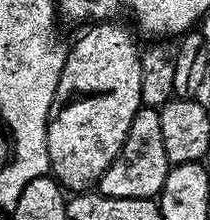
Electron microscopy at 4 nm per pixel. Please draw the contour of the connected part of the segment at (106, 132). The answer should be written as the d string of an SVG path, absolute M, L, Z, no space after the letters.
M119 21L96 22L86 28L88 31L75 44L70 44L67 60L57 81L57 93L51 106L51 119L47 122L49 161L51 175L59 180L60 187L71 193L83 193L98 184L109 165L113 165L113 161L123 151L127 134L131 131L139 108L144 106L141 97L143 70L139 60L140 44L135 44L130 26L122 27L115 22Z

